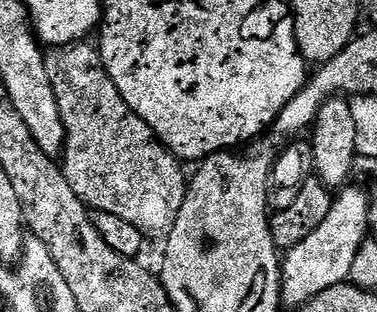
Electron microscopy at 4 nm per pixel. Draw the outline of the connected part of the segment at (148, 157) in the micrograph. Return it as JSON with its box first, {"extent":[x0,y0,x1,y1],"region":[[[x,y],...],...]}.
{"extent":[45,42,187,241],"region":[[[82,42],[50,51],[45,57],[45,65],[59,102],[61,121],[65,124],[63,171],[77,197],[90,209],[116,214],[131,222],[131,226],[135,226],[135,230],[142,232],[150,241],[164,241],[171,234],[175,218],[179,218],[179,210],[183,206],[187,172],[185,176],[181,169],[184,168],[182,161],[158,140],[147,122],[143,122],[143,118],[136,116],[131,106],[123,102],[115,82],[111,82],[107,74],[100,51],[94,45],[92,48],[89,42]]]}

